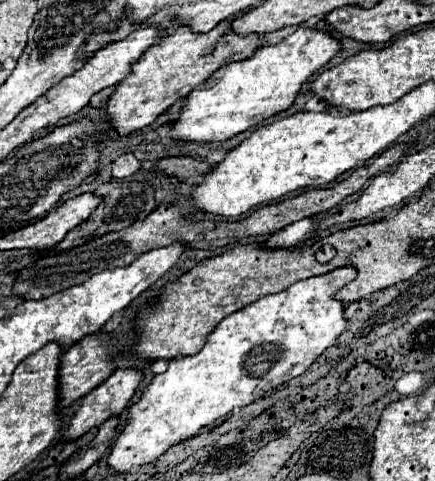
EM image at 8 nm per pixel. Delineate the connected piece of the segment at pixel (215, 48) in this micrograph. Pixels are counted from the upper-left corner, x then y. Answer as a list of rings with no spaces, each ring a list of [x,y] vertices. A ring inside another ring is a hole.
[[[231,20],[221,22],[219,26],[215,26],[211,32],[207,34],[195,34],[191,32],[189,26],[179,26],[173,34],[165,36],[163,40],[159,40],[157,44],[153,44],[135,66],[131,66],[133,70],[129,72],[127,78],[123,78],[117,86],[115,92],[111,94],[109,102],[107,102],[107,118],[111,122],[111,126],[117,130],[119,136],[127,136],[135,130],[141,130],[145,126],[149,126],[159,114],[163,114],[167,108],[171,108],[179,98],[185,98],[193,88],[201,86],[205,80],[209,80],[209,76],[219,70],[223,64],[227,62],[237,62],[237,60],[245,60],[249,56],[255,54],[255,50],[259,48],[259,36],[257,34],[249,34],[249,36],[239,36],[233,34],[231,30]]]

